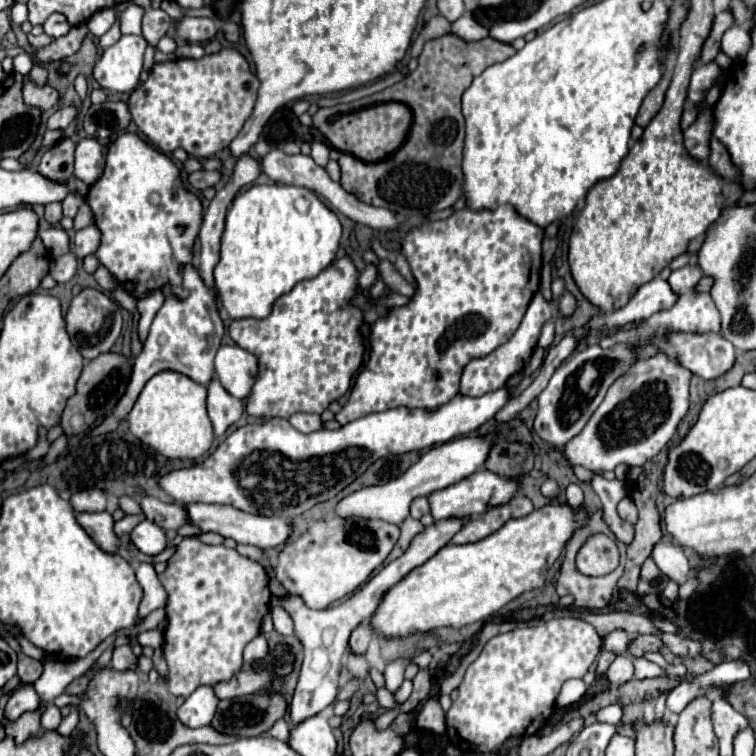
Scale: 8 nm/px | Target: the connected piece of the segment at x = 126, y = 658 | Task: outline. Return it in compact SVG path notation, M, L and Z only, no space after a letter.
M119 646L113 652L111 666L115 670L135 670L137 668L137 656L133 654L133 648L131 646Z

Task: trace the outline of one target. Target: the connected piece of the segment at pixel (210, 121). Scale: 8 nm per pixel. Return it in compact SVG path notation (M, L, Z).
M221 48L217 54L205 54L199 60L177 58L169 62L159 62L151 68L147 82L143 82L129 96L131 116L147 140L165 154L171 154L177 148L183 148L189 156L211 158L217 150L229 146L229 142L239 134L245 120L251 116L257 100L259 80L249 70L245 56L235 48Z

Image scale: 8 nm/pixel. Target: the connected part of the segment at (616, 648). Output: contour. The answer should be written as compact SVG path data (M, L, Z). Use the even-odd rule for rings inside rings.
M623 630L611 632L603 642L603 650L613 652L613 654L625 654L627 646L629 646L629 634Z

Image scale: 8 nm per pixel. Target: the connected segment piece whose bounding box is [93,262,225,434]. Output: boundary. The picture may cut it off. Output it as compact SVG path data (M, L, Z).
M193 262L183 266L181 288L185 288L189 292L189 296L183 300L177 296L165 298L165 304L161 306L161 310L157 312L153 324L151 324L143 352L135 358L131 384L127 386L127 396L123 396L123 400L119 400L113 416L107 418L99 428L95 428L93 434L105 434L105 432L115 430L119 420L125 418L129 414L129 410L133 408L133 404L135 404L139 392L143 390L143 386L147 384L147 380L161 370L181 372L201 386L209 386L209 382L215 378L213 358L215 358L215 352L219 350L221 338L225 334L225 324L221 320L221 302L219 302L217 290L205 284L199 268Z

